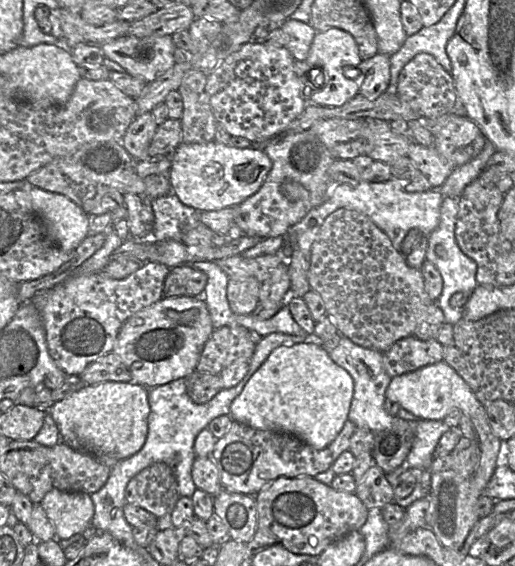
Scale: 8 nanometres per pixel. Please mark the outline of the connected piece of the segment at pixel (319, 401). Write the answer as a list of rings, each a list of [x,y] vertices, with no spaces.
[[[316,343],[280,346],[272,351],[232,401],[234,421],[259,430],[293,435],[321,450],[328,447],[348,420],[354,381]]]

